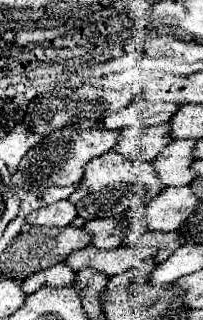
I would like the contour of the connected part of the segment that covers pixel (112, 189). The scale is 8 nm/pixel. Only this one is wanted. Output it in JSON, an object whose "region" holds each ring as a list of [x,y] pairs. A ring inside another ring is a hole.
{"region":[[[106,152],[86,164],[82,180],[68,198],[78,208],[78,216],[82,220],[118,218],[124,214],[126,208],[138,208],[148,204],[154,196],[162,192],[162,188],[164,186],[156,180],[156,172],[152,170],[150,162],[128,162],[120,154]]]}

